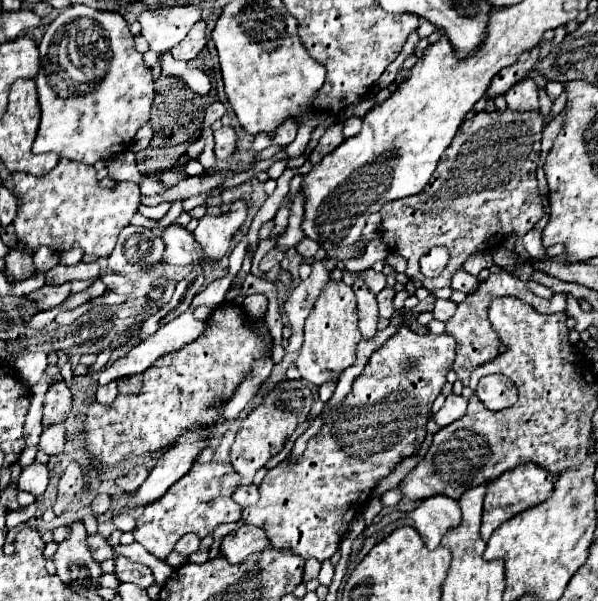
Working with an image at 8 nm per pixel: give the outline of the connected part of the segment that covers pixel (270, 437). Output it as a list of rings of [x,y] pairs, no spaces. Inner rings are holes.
[[[285,380],[277,384],[275,390],[265,398],[265,402],[241,422],[239,434],[231,448],[231,464],[235,472],[243,478],[243,484],[251,484],[257,470],[265,468],[267,460],[287,446],[295,428],[307,420],[311,402],[313,402],[311,390],[301,380]]]

